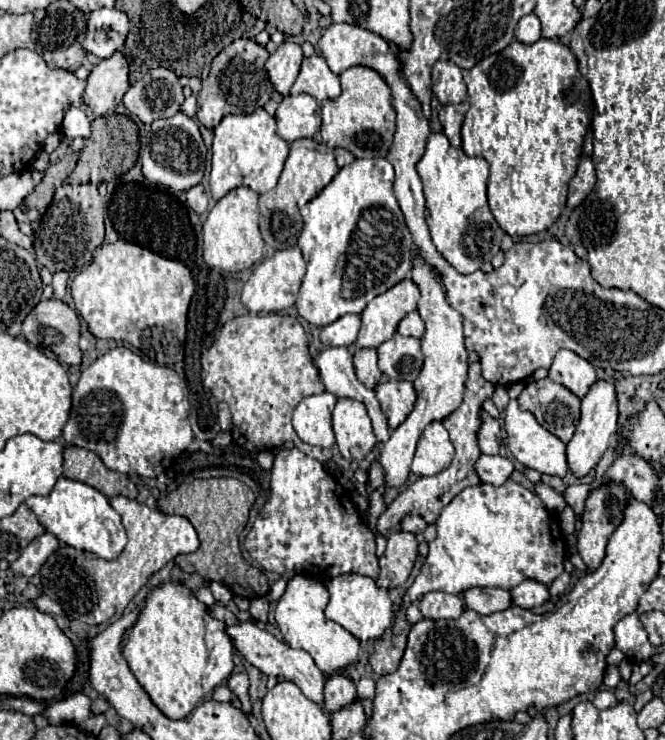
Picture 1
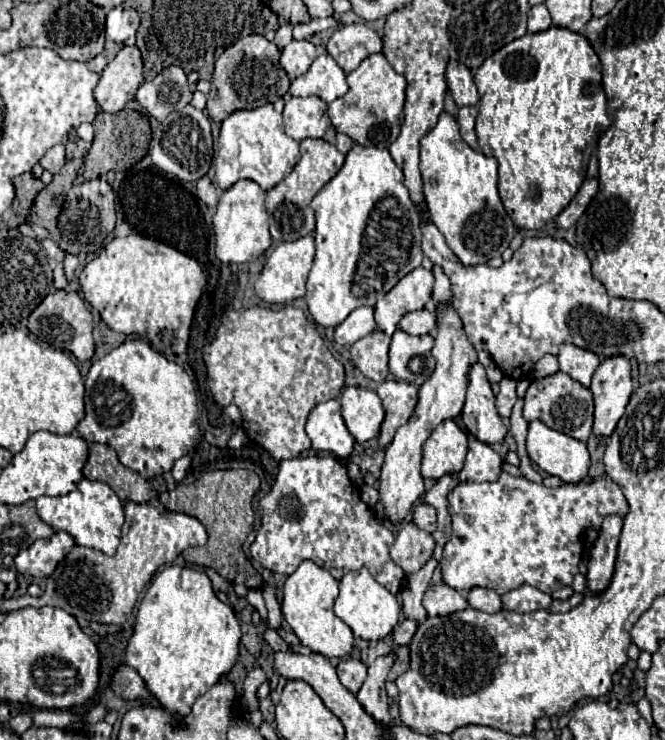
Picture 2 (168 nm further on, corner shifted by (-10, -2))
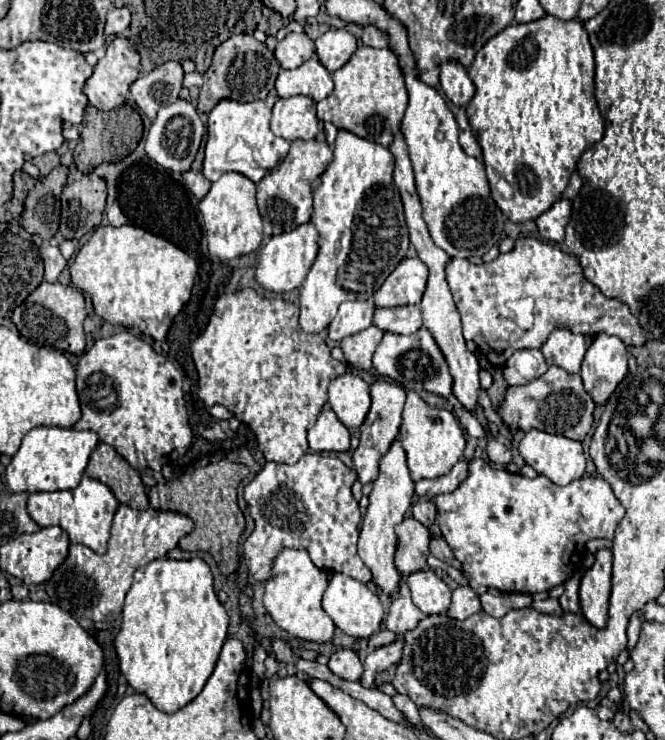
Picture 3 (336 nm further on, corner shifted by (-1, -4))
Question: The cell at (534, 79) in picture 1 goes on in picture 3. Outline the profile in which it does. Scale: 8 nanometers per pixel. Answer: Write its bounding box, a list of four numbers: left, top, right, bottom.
[467,15,605,223]

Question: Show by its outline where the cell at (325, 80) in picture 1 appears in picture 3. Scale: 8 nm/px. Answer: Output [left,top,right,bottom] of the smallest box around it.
[275,55,333,101]

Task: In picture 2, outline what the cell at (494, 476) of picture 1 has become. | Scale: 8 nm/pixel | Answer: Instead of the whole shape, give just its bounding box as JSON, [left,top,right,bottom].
[456,417,502,481]

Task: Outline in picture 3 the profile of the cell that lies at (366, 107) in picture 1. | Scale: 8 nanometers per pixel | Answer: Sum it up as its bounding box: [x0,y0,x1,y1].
[317,47,407,147]

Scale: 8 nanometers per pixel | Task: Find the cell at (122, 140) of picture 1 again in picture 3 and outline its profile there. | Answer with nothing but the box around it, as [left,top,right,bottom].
[75,105,143,173]

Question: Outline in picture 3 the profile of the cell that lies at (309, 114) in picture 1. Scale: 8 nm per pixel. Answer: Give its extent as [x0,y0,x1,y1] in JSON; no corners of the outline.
[271,95,319,141]

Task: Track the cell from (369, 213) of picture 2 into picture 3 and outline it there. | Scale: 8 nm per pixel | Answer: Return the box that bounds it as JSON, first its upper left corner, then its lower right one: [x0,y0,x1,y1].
[299,129,409,333]

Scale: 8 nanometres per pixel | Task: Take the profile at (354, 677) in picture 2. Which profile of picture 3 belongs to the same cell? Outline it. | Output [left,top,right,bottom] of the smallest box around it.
[327,649,363,681]

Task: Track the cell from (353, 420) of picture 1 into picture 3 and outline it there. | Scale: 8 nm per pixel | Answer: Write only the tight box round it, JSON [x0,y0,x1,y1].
[329,373,371,429]

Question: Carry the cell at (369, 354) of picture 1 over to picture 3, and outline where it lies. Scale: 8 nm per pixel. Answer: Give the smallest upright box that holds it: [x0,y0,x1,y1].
[341,325,383,371]

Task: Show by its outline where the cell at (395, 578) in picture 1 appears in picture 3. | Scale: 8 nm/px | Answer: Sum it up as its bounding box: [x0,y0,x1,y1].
[395,517,429,575]

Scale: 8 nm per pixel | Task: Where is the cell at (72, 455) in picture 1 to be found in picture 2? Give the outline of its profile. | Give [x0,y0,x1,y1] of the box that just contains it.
[84,445,156,503]

